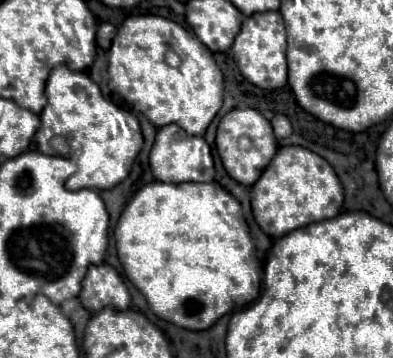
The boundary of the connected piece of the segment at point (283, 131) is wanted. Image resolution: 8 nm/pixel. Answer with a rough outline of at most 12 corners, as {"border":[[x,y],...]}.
{"border":[[284,114],[272,118],[276,138],[292,134],[290,120]]}

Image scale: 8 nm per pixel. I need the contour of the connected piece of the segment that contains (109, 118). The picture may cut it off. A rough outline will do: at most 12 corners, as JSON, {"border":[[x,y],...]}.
{"border":[[56,66],[36,144],[76,158],[68,190],[108,190],[144,142],[86,72]]}

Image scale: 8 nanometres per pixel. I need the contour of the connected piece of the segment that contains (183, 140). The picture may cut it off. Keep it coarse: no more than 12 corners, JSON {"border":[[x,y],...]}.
{"border":[[176,124],[158,130],[150,168],[160,182],[211,182],[211,149]]}

